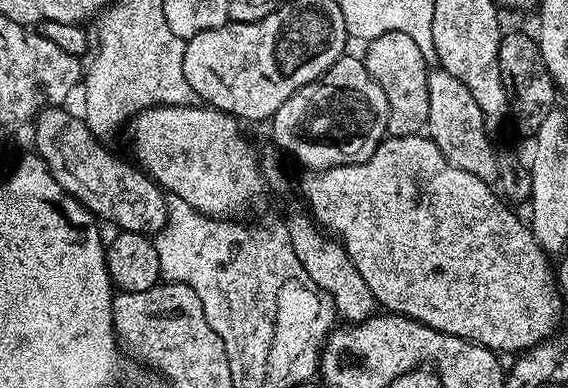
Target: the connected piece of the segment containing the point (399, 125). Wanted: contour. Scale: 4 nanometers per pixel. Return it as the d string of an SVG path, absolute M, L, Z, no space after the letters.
M384 33L380 37L369 40L365 44L364 62L368 73L384 89L384 97L388 97L387 136L408 137L417 135L426 126L428 117L428 61L424 53L420 53L420 45L408 37L408 33Z

